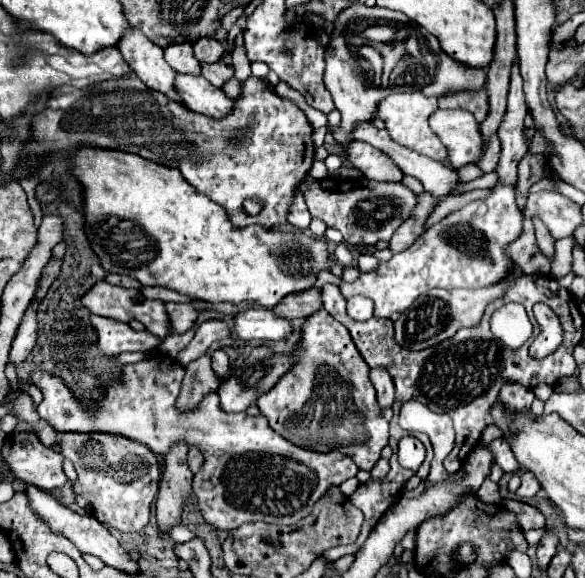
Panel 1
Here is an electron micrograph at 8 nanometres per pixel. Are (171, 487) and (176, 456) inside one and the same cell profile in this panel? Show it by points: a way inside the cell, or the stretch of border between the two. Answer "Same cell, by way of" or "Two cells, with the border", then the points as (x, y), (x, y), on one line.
Same cell, by way of (176, 472)

